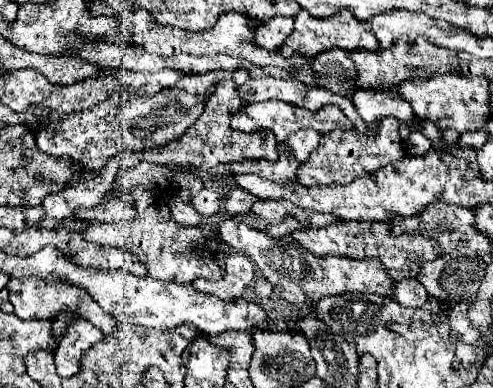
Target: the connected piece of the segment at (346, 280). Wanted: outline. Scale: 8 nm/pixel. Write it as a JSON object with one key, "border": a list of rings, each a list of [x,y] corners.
{"border":[[[234,218],[220,222],[217,237],[221,242],[234,248],[235,253],[222,253],[224,262],[227,257],[234,254],[243,254],[259,267],[261,275],[279,289],[281,297],[289,303],[301,303],[301,295],[307,303],[317,303],[323,297],[343,295],[343,293],[375,293],[383,297],[393,297],[395,281],[385,275],[385,267],[381,261],[365,261],[365,259],[349,259],[349,257],[337,257],[337,255],[323,255],[317,257],[309,253],[307,249],[301,249],[293,237],[281,237],[271,239],[267,233],[257,231],[253,227]]]}

